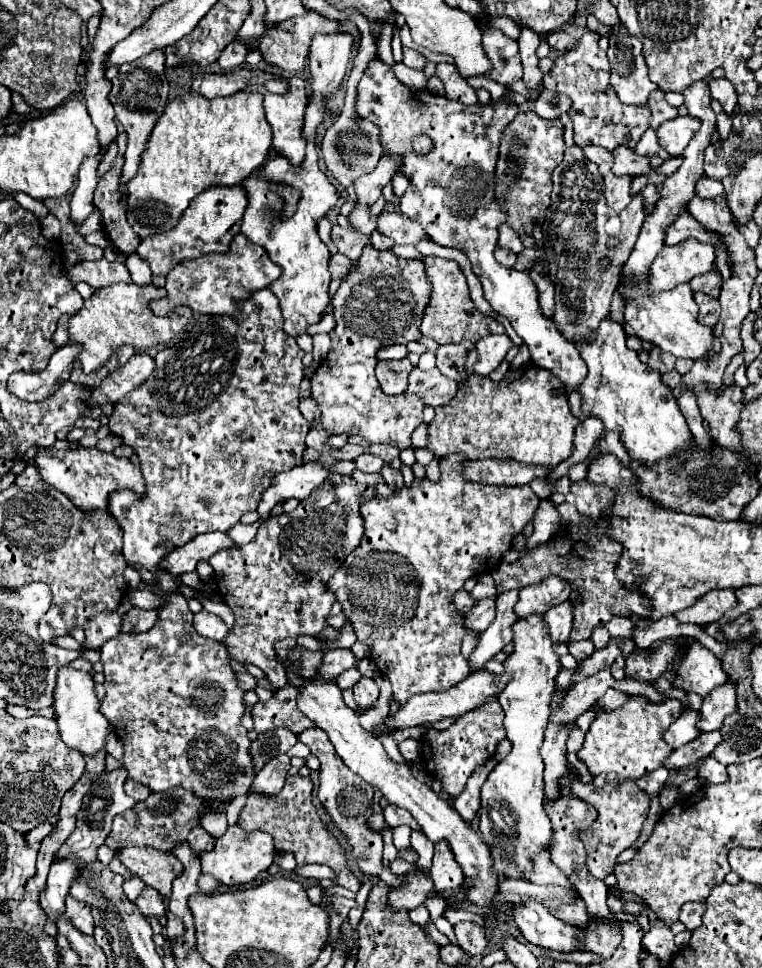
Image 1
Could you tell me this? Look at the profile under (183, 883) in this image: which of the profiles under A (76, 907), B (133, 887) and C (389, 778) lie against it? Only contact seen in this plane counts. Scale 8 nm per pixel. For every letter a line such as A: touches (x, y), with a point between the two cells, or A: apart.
A: apart
B: apart
C: apart

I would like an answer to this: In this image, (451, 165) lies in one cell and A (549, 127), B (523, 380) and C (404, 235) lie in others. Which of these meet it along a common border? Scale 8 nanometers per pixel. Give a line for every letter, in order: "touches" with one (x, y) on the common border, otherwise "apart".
A: touches (494, 169)
B: touches (550, 371)
C: touches (415, 222)

